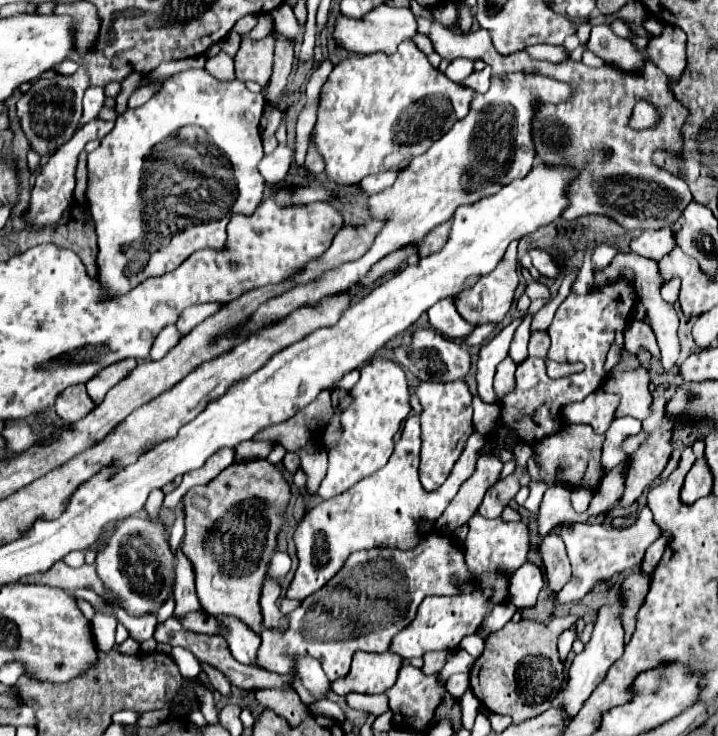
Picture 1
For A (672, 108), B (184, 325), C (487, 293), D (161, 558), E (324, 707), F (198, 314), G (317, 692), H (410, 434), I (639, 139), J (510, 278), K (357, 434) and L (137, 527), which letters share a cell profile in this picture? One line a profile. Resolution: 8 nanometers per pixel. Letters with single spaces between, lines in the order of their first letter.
A I
B F
C J
D L
E
G
H
K

